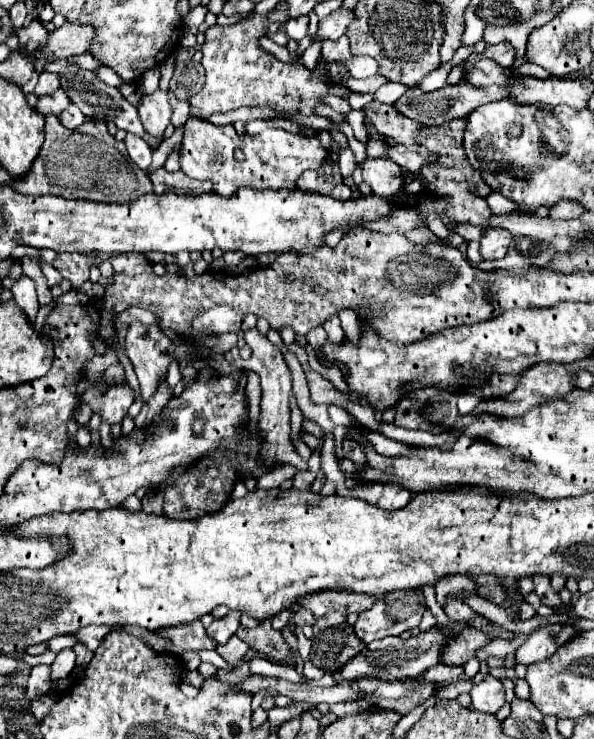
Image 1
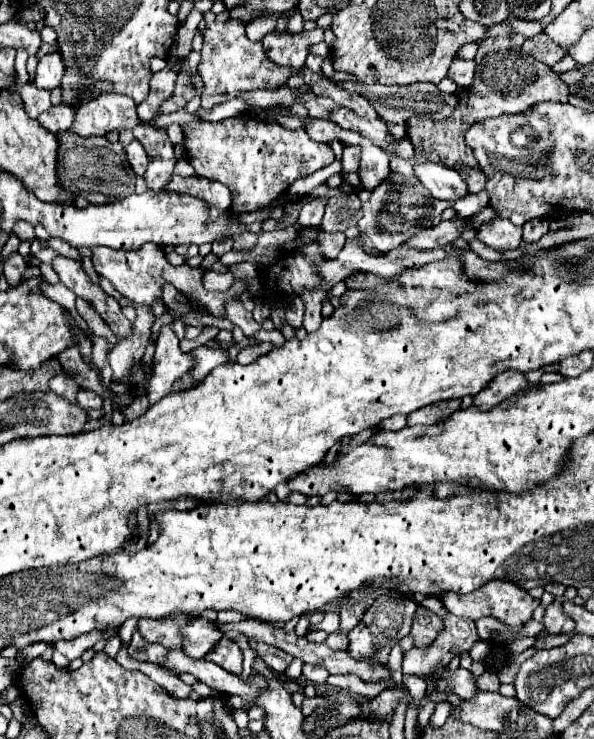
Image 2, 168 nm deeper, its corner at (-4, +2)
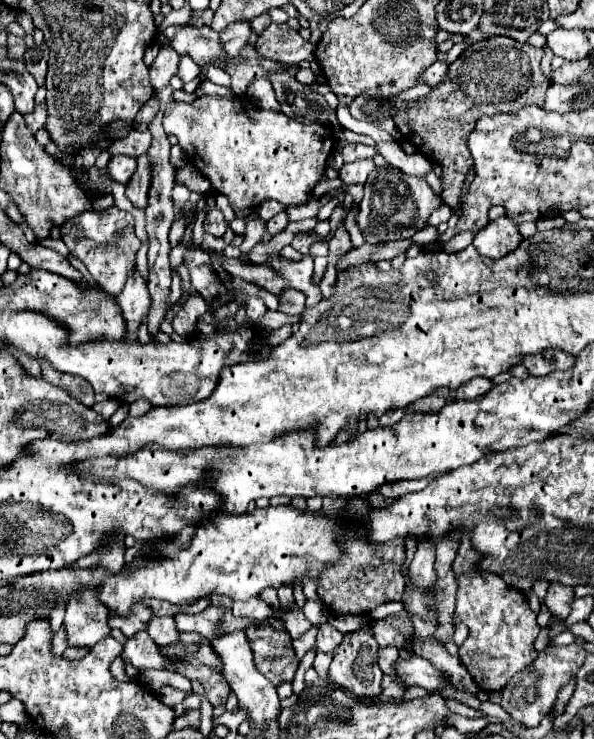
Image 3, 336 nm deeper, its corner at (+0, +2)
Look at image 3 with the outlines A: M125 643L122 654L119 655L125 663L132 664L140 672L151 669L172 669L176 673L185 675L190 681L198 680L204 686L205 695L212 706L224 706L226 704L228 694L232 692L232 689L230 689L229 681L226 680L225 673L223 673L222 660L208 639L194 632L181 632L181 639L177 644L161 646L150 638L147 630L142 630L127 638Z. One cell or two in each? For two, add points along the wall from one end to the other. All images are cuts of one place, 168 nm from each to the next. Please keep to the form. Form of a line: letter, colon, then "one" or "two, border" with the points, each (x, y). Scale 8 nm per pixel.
A: two, border (161, 646), (161, 650), (173, 662), (172, 668)

